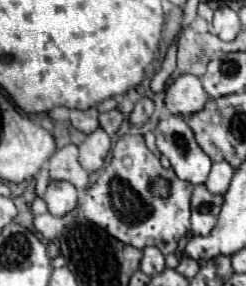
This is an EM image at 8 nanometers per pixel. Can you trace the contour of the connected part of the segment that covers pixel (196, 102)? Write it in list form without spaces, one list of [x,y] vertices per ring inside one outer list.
[[[181,75],[165,93],[165,105],[173,115],[191,115],[203,109],[209,95],[205,93],[199,77]]]

